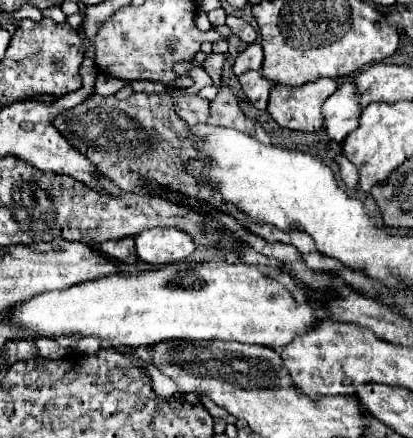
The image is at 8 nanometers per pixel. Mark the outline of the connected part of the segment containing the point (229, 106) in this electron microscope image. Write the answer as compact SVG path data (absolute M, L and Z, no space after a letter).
M227 84L219 86L219 94L217 98L211 102L211 114L209 114L209 124L215 126L229 126L229 128L237 128L253 138L257 138L259 142L269 144L271 138L269 134L263 130L263 126L251 118L247 118L237 102L237 96L231 92L231 88Z

